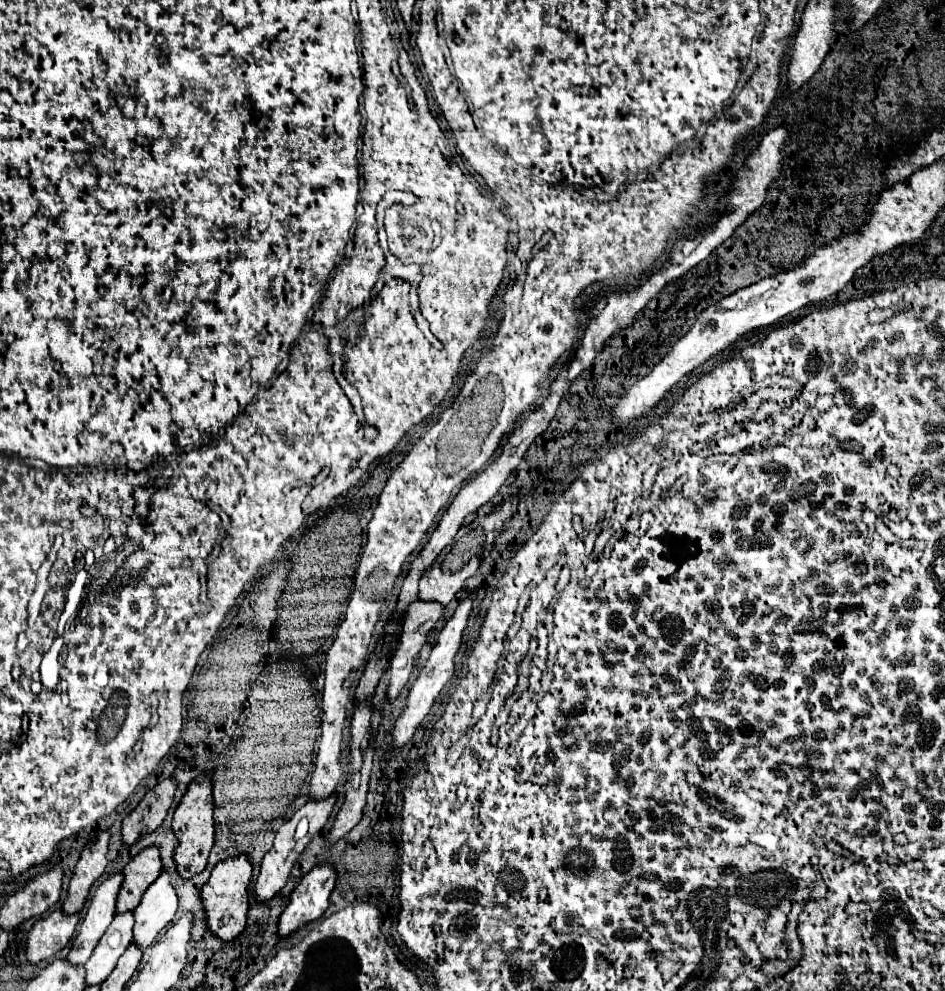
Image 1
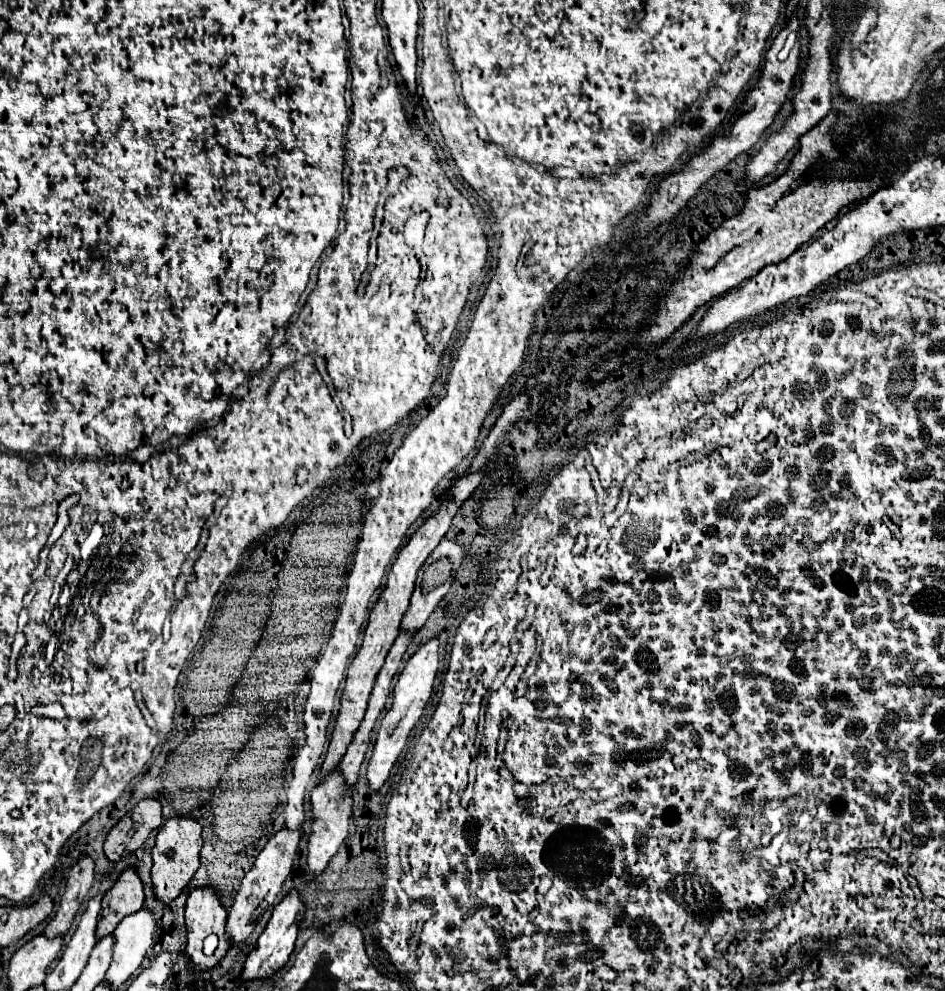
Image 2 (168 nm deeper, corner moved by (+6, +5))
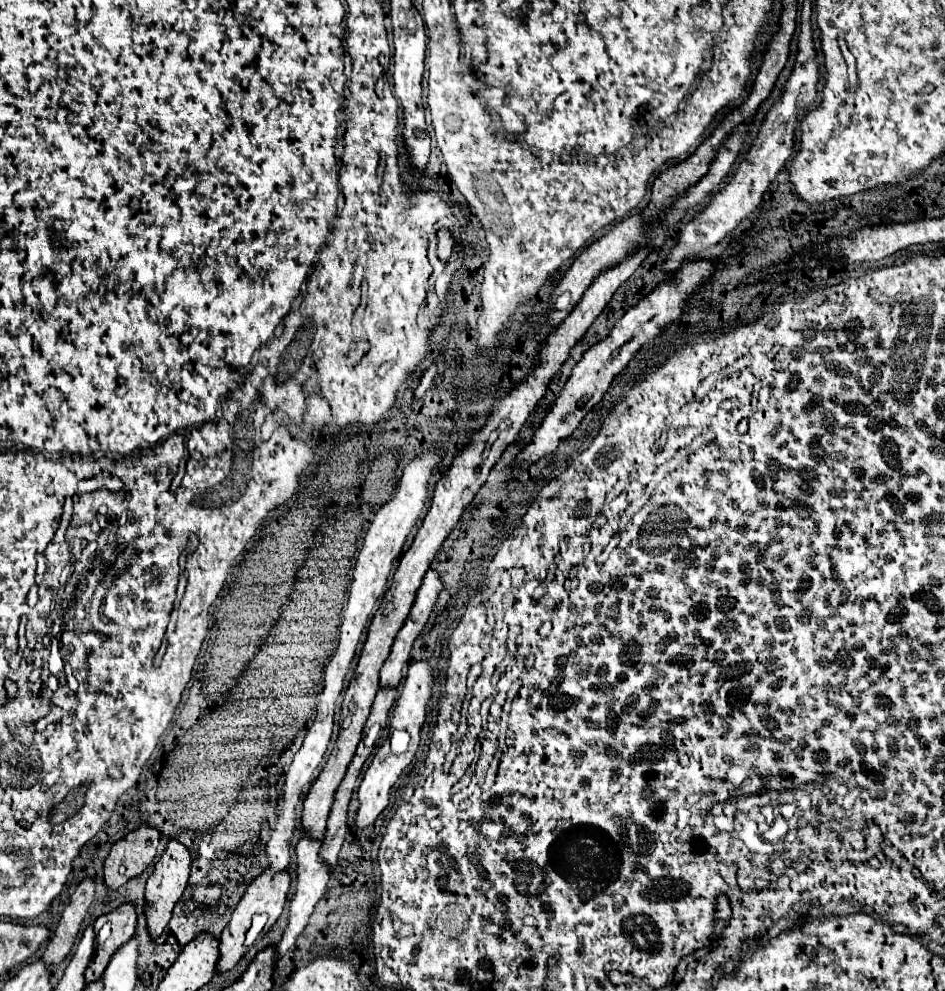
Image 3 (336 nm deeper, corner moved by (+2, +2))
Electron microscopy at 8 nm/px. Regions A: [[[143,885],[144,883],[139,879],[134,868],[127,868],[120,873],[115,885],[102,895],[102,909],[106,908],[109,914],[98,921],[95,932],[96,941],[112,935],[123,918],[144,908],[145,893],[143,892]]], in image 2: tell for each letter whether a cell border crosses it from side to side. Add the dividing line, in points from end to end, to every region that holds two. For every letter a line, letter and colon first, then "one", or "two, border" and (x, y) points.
A: one

